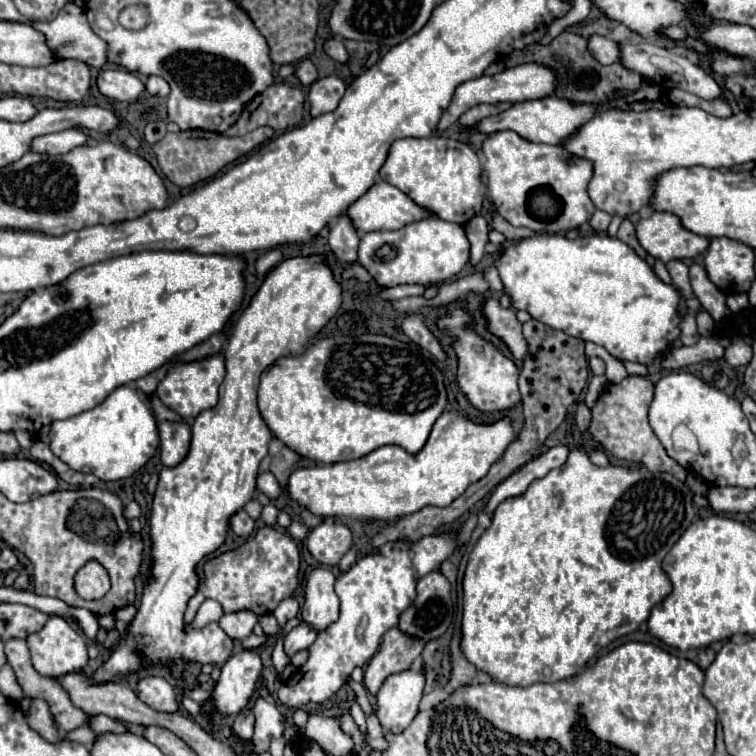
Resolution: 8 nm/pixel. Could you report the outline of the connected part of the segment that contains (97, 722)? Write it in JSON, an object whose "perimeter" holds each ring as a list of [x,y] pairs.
{"perimeter":[[[93,716],[91,718],[91,724],[89,724],[97,734],[125,734],[127,728],[119,722],[119,720],[113,720],[109,716]]]}

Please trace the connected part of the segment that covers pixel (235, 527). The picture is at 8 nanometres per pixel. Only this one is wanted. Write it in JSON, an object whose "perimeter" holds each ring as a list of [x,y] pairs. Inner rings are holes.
{"perimeter":[[[237,512],[233,518],[231,518],[231,530],[237,534],[237,536],[243,536],[243,538],[249,538],[255,530],[255,522],[249,518],[247,512]]]}

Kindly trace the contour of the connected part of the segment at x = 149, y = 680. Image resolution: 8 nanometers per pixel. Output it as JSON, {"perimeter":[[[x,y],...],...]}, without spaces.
{"perimeter":[[[145,676],[137,684],[137,696],[157,712],[177,712],[179,702],[173,686],[161,676]]]}

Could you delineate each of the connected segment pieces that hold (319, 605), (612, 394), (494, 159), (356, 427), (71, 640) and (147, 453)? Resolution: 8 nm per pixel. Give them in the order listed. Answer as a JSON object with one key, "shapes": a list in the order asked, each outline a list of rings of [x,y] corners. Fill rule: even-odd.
{"shapes":[[[[317,568],[309,574],[305,584],[305,604],[301,606],[301,620],[313,630],[325,632],[337,620],[339,600],[333,590],[335,576],[327,568]]],[[[627,376],[619,384],[609,384],[601,398],[597,400],[595,408],[591,410],[593,420],[589,426],[589,432],[601,442],[605,450],[609,450],[615,458],[631,462],[631,464],[643,464],[651,472],[671,472],[679,480],[685,480],[687,470],[679,466],[663,448],[655,432],[651,430],[647,422],[647,408],[653,400],[653,382],[645,376]]],[[[505,130],[495,132],[485,138],[483,142],[483,154],[487,162],[483,164],[483,182],[485,182],[485,196],[495,206],[495,210],[513,226],[525,226],[533,232],[567,232],[571,228],[579,228],[585,224],[591,214],[595,212],[595,206],[591,198],[587,196],[587,184],[593,174],[593,164],[581,158],[567,160],[567,152],[561,146],[549,146],[549,144],[533,144],[523,140],[517,132]],[[547,186],[553,190],[555,196],[561,200],[561,212],[555,220],[537,220],[527,210],[527,198],[529,192]]],[[[383,334],[323,338],[311,344],[303,356],[279,358],[261,374],[259,384],[259,410],[273,436],[297,454],[321,464],[355,460],[387,444],[419,452],[445,406],[447,390],[443,372],[435,362],[419,346]]],[[[51,616],[47,620],[47,624],[27,636],[27,646],[31,650],[31,662],[33,662],[33,668],[41,674],[41,676],[49,676],[49,678],[57,678],[57,676],[65,676],[69,672],[81,672],[85,666],[87,666],[87,646],[85,646],[85,640],[83,636],[79,636],[65,618],[61,616]]],[[[119,386],[99,406],[67,420],[53,420],[39,432],[39,440],[49,444],[51,452],[73,470],[89,472],[103,482],[111,482],[129,478],[153,458],[159,448],[159,430],[147,400],[137,390]]]]}

